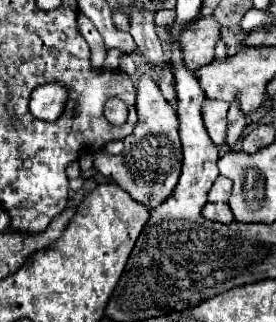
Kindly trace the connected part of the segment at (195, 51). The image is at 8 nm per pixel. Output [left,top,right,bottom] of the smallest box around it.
[180,16,220,70]

